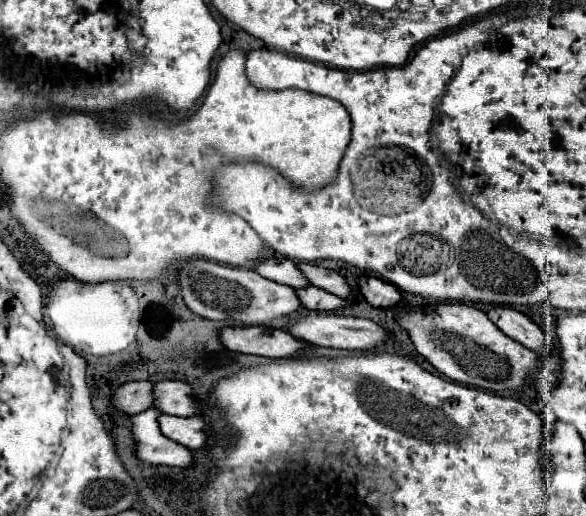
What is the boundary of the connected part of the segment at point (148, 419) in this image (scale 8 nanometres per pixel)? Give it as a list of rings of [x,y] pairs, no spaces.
[[[152,408],[130,416],[130,432],[136,444],[136,450],[134,450],[136,458],[156,466],[164,464],[164,466],[186,468],[194,464],[192,452],[188,448],[182,448],[180,444],[166,440],[166,436],[158,432],[156,416],[160,416],[160,412]]]

